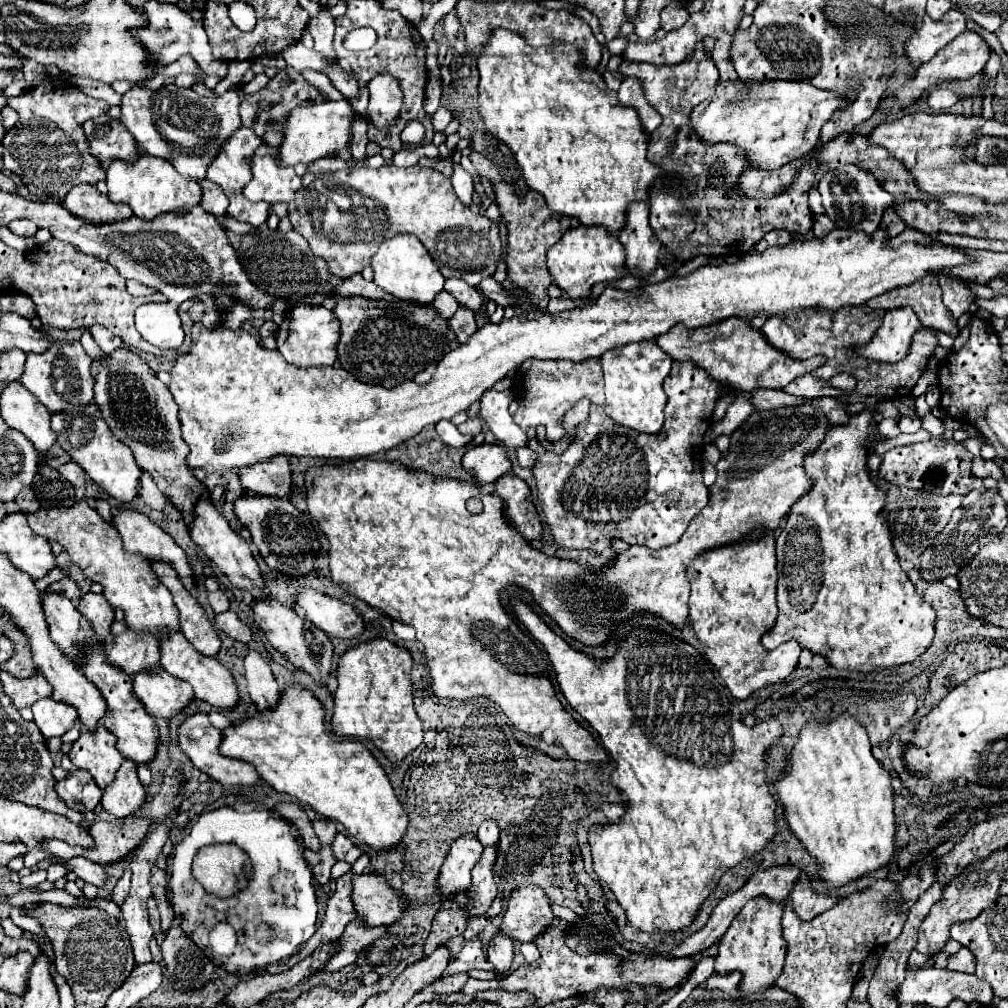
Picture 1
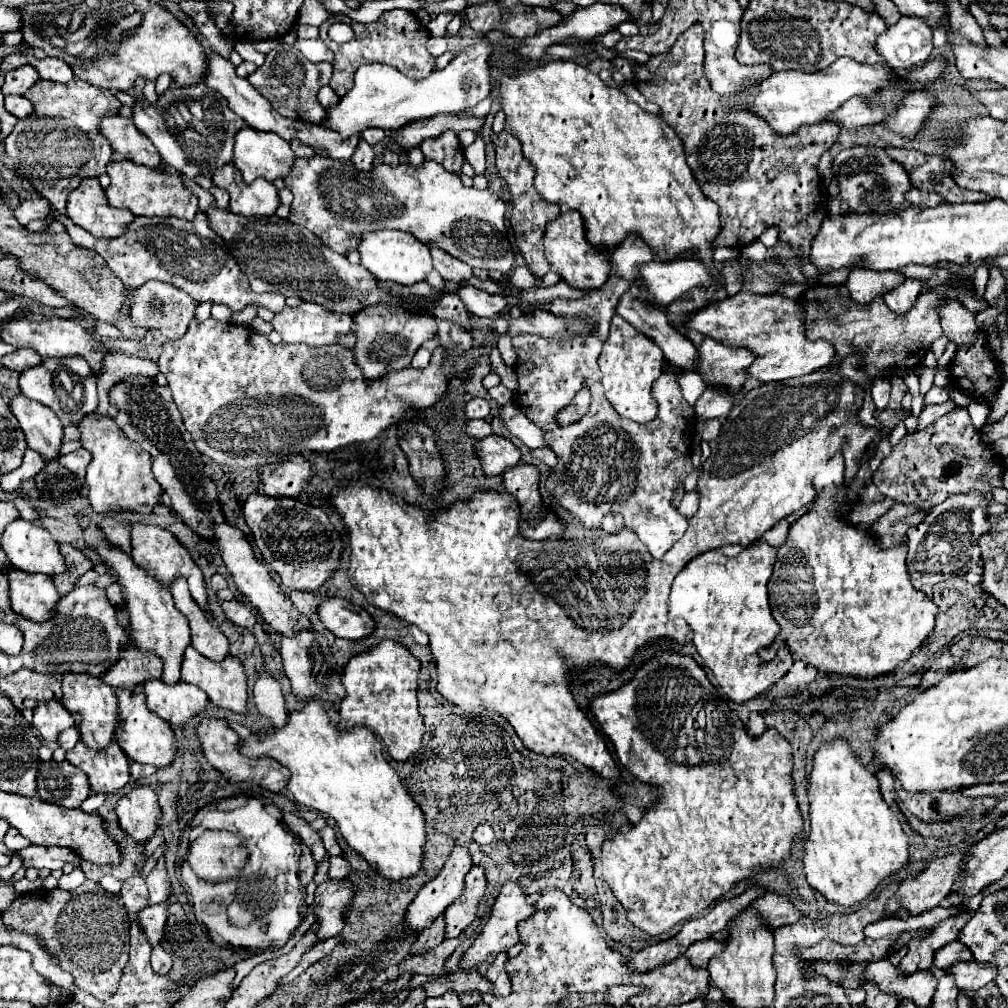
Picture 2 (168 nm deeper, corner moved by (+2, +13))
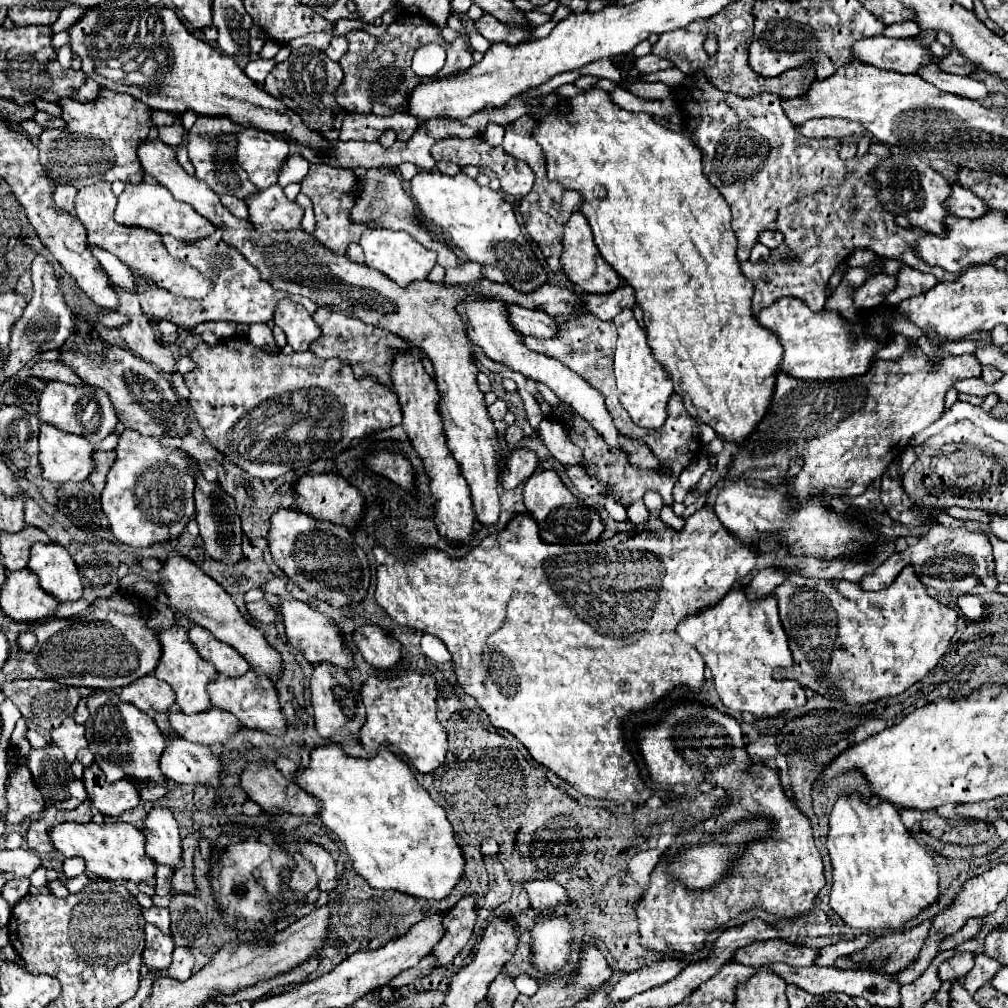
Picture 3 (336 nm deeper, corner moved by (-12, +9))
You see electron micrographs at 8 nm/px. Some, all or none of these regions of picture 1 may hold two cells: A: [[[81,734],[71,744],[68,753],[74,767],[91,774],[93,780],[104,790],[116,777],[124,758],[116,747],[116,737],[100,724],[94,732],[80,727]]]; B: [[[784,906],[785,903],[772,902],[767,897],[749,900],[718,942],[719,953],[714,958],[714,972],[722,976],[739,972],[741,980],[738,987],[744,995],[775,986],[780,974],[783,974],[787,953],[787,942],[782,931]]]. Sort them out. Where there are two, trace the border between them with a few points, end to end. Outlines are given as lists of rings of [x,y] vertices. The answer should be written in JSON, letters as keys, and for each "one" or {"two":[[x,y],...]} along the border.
{"A":"one","B":"one"}

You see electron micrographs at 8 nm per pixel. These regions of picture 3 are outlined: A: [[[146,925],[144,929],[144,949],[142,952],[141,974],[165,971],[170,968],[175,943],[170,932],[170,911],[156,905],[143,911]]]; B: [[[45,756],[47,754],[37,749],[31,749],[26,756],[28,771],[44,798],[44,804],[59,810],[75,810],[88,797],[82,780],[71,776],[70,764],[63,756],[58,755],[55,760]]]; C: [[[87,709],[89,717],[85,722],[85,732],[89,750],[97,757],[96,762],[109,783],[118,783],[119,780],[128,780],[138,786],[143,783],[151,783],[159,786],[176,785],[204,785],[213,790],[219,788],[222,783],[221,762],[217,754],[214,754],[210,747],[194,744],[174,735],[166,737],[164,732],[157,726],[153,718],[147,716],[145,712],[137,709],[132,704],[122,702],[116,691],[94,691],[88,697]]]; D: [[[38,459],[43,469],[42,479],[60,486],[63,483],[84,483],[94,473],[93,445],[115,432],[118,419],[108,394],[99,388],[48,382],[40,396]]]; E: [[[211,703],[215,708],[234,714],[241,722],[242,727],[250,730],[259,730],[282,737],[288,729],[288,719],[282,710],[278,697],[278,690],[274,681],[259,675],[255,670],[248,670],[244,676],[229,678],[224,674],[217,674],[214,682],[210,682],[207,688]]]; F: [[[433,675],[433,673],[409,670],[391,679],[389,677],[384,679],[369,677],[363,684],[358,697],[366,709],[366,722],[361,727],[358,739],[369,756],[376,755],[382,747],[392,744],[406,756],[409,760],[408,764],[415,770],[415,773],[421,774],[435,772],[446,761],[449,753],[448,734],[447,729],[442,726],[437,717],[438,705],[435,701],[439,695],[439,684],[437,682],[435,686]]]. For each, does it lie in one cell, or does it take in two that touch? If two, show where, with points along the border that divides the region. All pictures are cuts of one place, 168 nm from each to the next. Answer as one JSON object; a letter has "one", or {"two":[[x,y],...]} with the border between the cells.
{"A":{"two":[[146,923],[152,923],[163,934],[171,936]]},"B":"one","C":{"two":[[166,737],[165,747],[159,759],[159,768],[170,783]]},"D":{"two":[[40,423],[48,423],[62,431],[79,435],[92,445]]},"E":"one","F":"one"}

